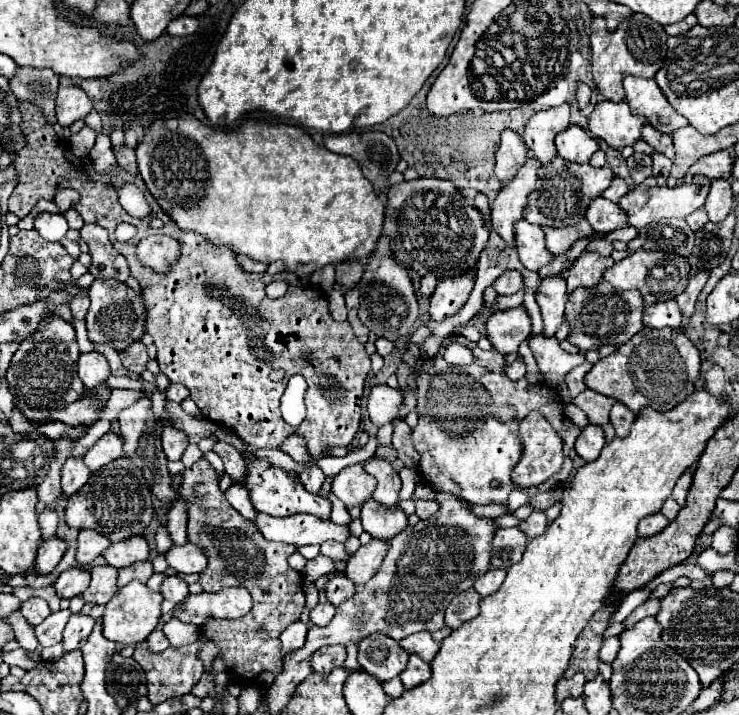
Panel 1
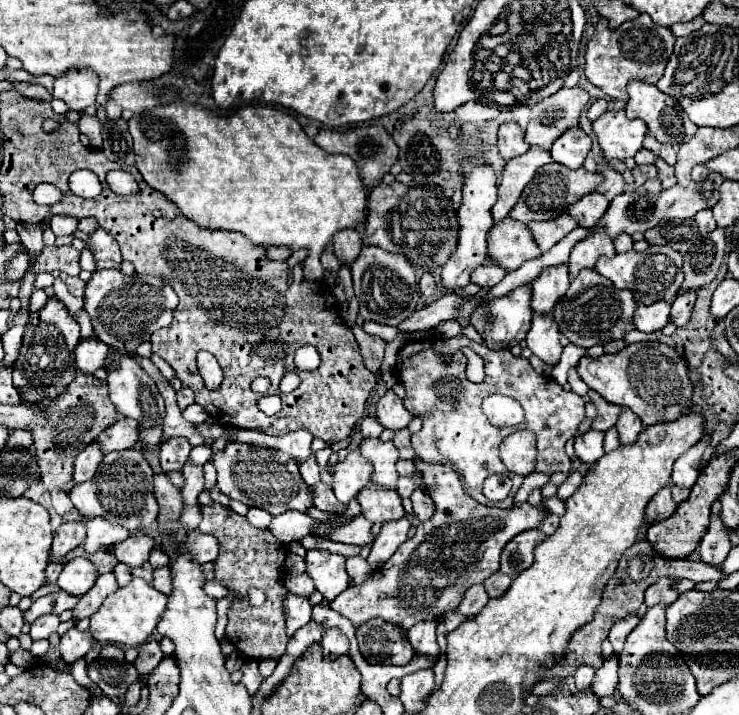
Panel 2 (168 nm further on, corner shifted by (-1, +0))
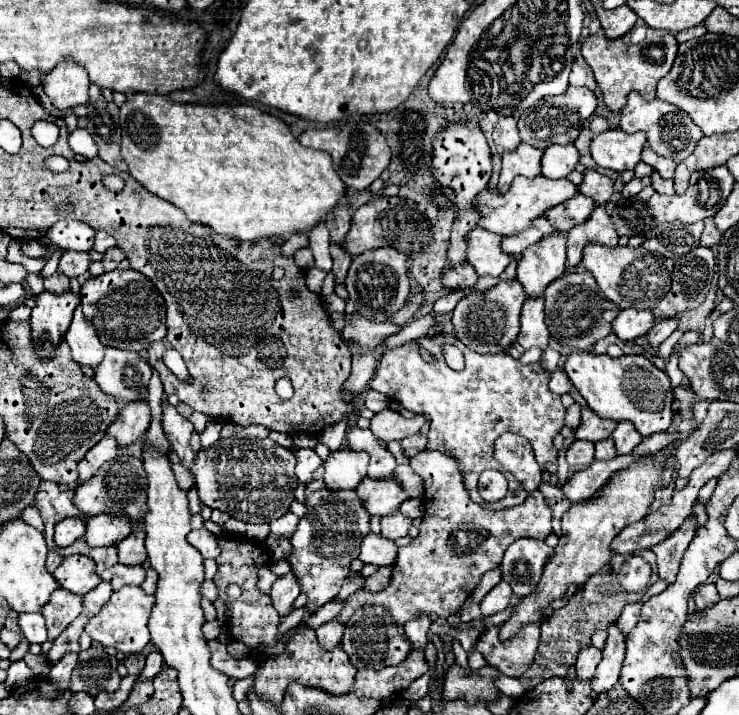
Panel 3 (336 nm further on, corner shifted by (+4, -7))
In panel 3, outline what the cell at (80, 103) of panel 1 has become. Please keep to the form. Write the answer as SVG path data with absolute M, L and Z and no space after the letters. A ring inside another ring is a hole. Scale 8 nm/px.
M64 61L44 77L44 91L56 109L88 103L88 73L72 61Z

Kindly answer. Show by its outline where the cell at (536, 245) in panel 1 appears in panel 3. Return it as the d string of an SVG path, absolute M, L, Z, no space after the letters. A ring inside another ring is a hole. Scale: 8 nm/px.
M476 227L474 231L470 231L468 235L468 253L466 253L466 261L478 271L478 275L486 277L498 277L508 263L512 263L516 257L508 255L502 251L500 243L502 243L502 235L490 233L486 229Z

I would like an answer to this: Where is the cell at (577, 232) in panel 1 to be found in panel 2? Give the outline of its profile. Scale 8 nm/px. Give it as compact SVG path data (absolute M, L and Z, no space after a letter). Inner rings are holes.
M563 214L563 216L555 218L555 220L527 224L527 228L531 228L531 234L535 236L535 242L539 244L541 252L547 252L561 238L565 238L573 228L577 228L577 224L575 224L575 220L569 214Z

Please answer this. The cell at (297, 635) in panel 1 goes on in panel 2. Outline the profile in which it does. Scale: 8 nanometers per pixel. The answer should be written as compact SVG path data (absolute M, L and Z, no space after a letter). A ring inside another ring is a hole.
M289 592L287 600L285 600L285 620L287 620L287 634L289 636L293 636L295 630L305 626L311 620L309 598Z

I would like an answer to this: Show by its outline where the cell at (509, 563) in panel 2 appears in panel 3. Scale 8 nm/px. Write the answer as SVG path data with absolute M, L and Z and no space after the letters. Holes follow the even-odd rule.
M518 539L512 543L500 563L502 581L506 581L518 597L528 595L540 581L542 567L552 549L542 539Z

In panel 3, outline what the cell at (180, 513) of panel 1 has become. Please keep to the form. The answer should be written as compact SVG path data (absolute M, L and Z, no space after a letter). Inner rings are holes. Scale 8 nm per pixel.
M162 399L162 403L164 403L164 417L162 417L164 433L172 445L172 451L178 453L182 465L186 467L186 471L190 471L194 465L194 459L196 459L196 451L192 451L192 447L190 447L190 435L192 435L194 427L166 399Z

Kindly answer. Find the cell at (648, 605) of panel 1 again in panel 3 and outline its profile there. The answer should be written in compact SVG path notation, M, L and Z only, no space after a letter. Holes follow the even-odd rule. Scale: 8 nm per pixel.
M690 521L690 523L684 523L678 531L674 531L674 535L670 535L666 541L652 547L658 561L658 577L668 585L674 583L682 561L682 553L686 551L694 535L696 535L696 523Z

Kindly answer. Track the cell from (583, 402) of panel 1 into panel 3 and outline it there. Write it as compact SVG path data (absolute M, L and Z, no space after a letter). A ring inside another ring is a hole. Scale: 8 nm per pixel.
M584 407L582 409L582 425L576 429L576 439L586 439L586 441L600 441L612 435L616 427L616 421L612 419L602 419L598 417L592 409Z

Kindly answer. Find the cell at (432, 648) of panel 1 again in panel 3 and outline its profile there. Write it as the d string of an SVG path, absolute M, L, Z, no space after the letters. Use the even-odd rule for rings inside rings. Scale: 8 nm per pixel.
M430 617L426 619L412 619L404 625L406 637L410 639L414 649L424 649L428 643L428 629L430 629Z

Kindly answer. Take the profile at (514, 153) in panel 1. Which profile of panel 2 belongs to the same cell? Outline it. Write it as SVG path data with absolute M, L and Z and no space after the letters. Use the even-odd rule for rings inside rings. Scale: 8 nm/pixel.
M517 122L501 124L497 148L499 148L499 154L505 160L521 156L521 154L525 154L529 150L529 144L523 140L523 130L521 130L521 126Z

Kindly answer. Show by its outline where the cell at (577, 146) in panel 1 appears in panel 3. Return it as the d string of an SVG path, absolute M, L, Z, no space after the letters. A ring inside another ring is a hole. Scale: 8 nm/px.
M550 145L542 155L542 175L550 179L562 179L580 163L578 149L570 145Z

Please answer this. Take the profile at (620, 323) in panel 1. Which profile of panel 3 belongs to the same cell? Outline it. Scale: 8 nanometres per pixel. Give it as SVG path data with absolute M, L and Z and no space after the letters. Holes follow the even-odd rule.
M574 271L566 273L562 279L556 279L550 287L546 287L544 301L546 325L550 329L552 339L572 351L590 351L600 339L608 337L612 333L612 321L620 311L616 303L610 303L602 295L594 277L588 271Z

